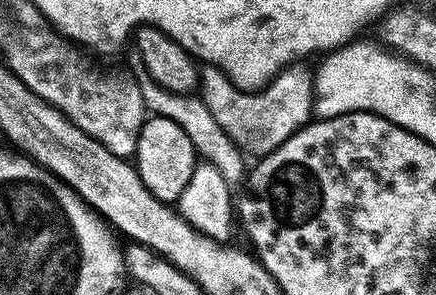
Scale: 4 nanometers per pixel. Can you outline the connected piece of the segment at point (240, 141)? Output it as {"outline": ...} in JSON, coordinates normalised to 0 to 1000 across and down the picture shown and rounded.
{"outline":[[[697,210],[661,220],[619,285],[592,308],[548,302],[493,220],[468,220],[454,231],[454,319],[502,431],[555,515],[576,519],[580,532],[612,529],[711,414],[720,251]]]}

